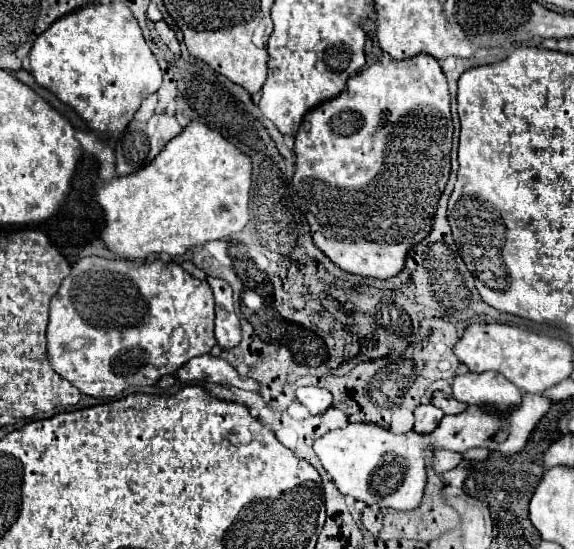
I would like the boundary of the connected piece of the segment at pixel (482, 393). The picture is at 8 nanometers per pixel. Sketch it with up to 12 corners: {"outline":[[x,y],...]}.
{"outline":[[500,372],[454,376],[464,404],[508,410],[522,392]]}

